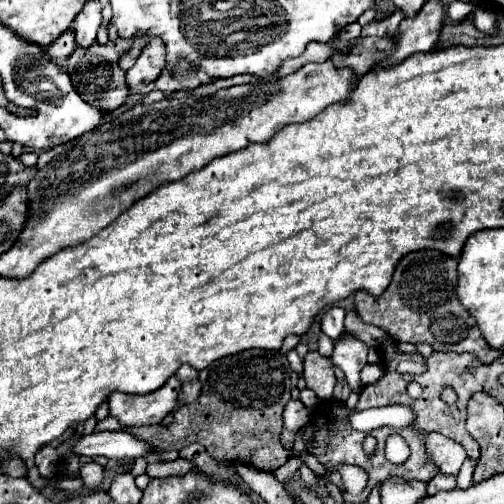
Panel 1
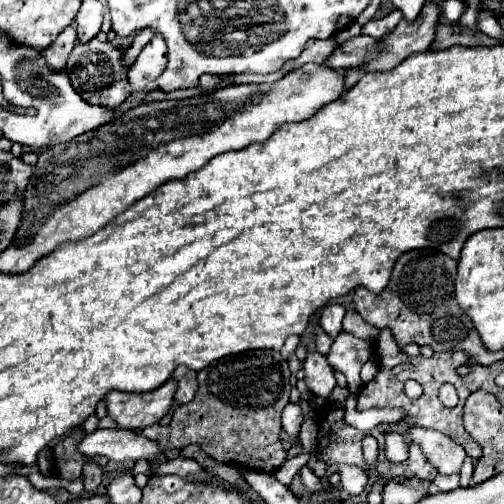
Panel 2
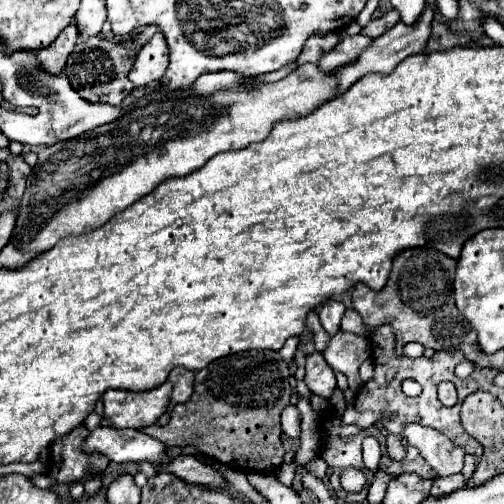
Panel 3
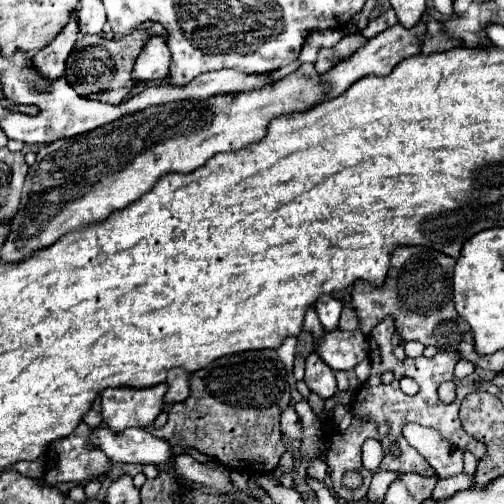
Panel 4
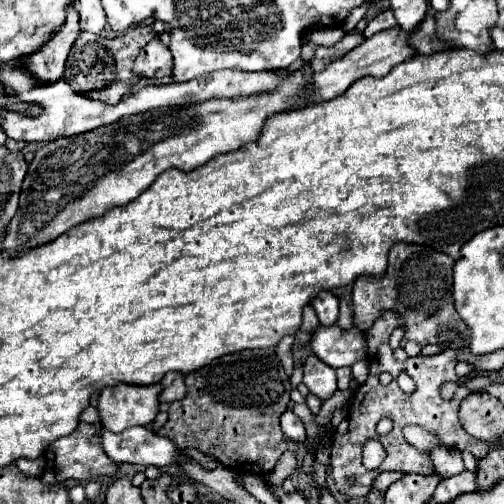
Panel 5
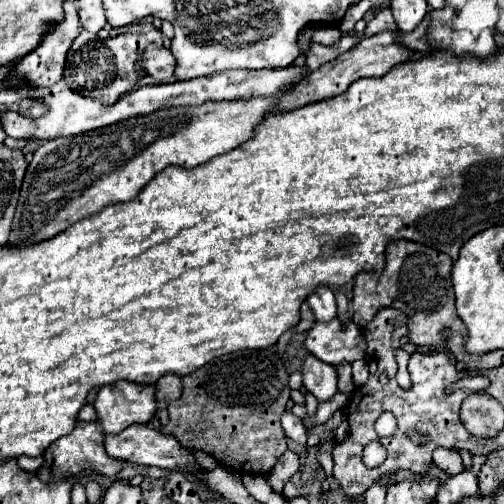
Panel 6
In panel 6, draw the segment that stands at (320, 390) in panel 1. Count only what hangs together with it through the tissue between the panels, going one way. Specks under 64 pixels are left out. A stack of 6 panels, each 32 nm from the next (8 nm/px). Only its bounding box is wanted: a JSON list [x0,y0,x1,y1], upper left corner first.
[302,356,338,402]

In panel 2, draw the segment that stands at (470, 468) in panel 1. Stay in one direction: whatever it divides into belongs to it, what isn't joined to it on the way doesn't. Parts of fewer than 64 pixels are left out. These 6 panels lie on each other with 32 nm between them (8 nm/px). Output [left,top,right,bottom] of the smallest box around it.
[460,456,474,488]

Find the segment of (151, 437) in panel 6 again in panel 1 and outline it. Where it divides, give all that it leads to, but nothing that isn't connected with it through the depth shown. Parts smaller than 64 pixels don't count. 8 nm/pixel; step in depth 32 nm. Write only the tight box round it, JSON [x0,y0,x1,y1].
[76,432,148,460]

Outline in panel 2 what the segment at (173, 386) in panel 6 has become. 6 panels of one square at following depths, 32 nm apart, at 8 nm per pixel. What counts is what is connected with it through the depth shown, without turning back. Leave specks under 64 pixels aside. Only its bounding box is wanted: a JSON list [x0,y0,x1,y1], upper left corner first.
[174,366,196,404]

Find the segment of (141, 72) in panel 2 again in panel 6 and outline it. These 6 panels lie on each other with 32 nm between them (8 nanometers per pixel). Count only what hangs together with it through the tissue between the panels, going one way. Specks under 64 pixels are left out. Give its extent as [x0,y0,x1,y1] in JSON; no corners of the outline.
[140,44,176,82]

